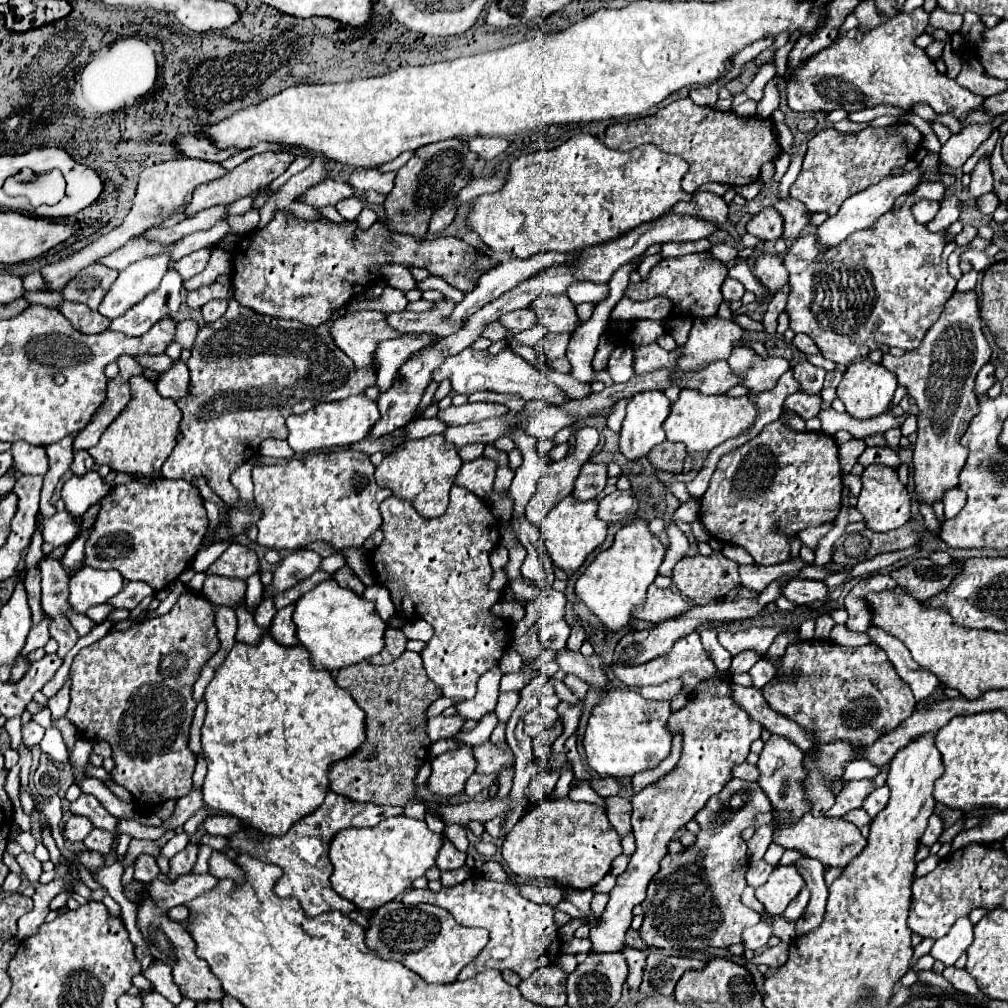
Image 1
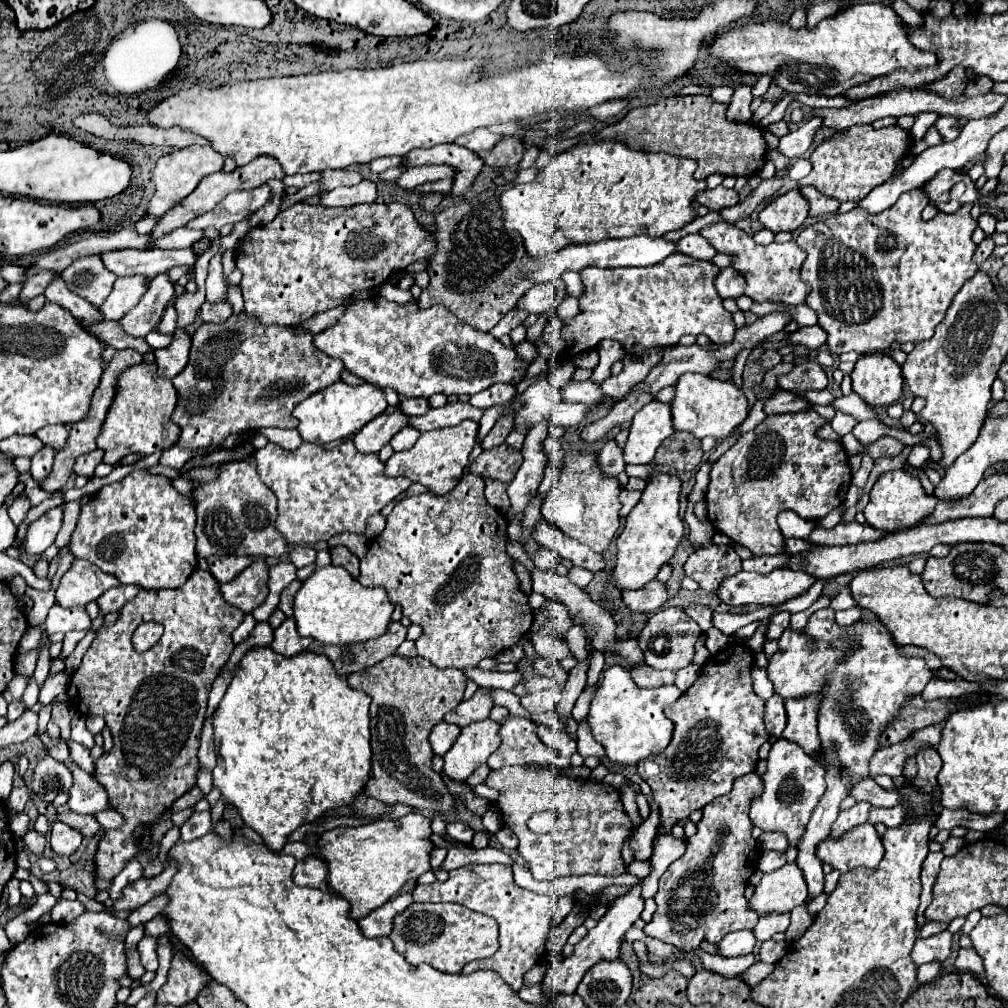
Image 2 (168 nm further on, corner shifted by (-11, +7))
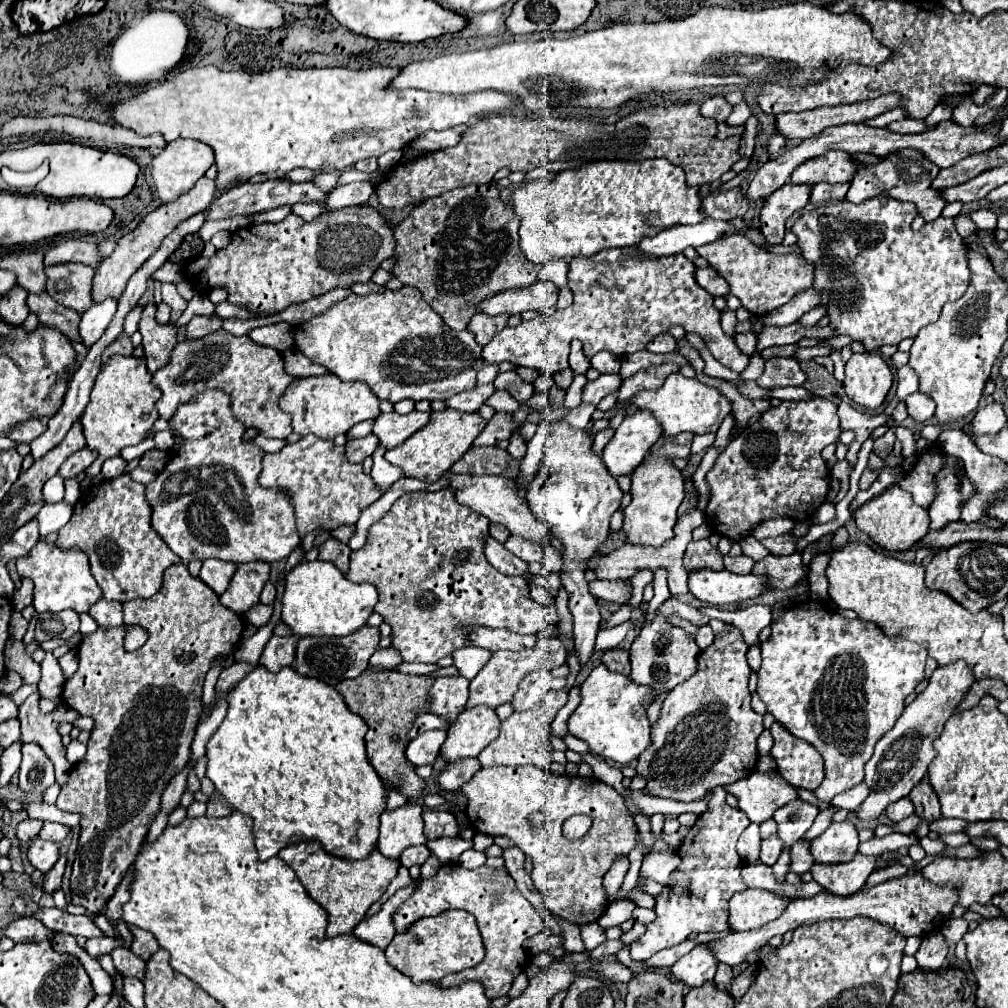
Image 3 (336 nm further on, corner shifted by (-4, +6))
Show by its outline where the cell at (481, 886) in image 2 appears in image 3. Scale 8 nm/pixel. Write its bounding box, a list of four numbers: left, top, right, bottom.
[394,863,546,999]

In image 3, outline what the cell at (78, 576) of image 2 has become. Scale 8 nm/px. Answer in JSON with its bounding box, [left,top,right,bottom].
[16,539,102,613]

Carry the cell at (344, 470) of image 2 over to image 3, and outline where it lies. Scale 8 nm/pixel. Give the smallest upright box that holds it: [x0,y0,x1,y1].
[258,435,382,537]

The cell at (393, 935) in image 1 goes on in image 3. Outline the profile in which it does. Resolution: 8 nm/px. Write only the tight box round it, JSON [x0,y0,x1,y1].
[386,911,484,981]

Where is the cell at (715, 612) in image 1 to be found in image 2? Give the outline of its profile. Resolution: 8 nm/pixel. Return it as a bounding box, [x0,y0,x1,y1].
[637,608,697,670]

